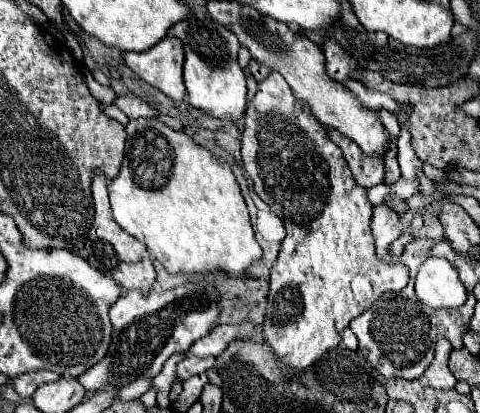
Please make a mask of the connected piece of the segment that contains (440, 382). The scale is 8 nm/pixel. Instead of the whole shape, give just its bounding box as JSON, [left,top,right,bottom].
[426,336,456,388]

